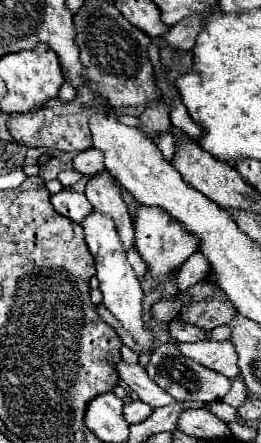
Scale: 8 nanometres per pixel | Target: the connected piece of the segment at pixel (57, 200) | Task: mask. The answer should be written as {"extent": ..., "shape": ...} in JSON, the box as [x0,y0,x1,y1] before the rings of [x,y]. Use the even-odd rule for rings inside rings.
{"extent":[51,189,91,223],"shape":[[[63,189],[55,195],[51,195],[51,205],[59,215],[63,215],[75,223],[81,223],[81,217],[85,217],[85,213],[89,213],[89,209],[91,209],[91,205],[83,193],[69,191],[69,189]]]}

